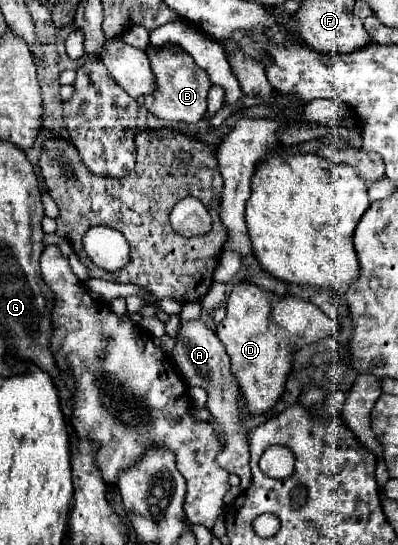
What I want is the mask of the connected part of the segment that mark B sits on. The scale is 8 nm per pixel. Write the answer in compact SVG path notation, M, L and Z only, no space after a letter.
M170 46L148 50L152 70L156 74L156 92L144 98L144 108L162 120L176 120L186 124L198 124L208 108L208 90L212 82L208 74L194 66L194 60L186 52L174 52Z

